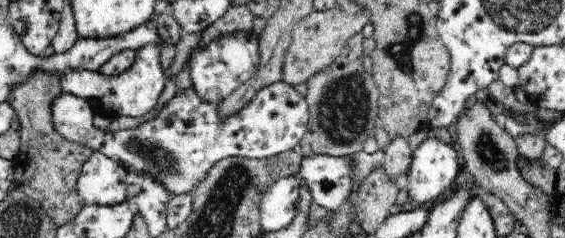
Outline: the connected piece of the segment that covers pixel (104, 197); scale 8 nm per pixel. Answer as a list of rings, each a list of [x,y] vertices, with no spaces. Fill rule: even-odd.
[[[92,151],[82,165],[76,182],[79,196],[87,205],[116,205],[127,198],[126,169],[119,161]]]

